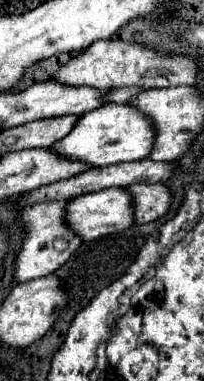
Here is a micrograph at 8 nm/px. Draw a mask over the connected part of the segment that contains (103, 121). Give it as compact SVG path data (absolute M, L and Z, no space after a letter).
M105 104L89 114L81 116L75 130L71 130L61 142L55 142L49 150L61 158L69 158L73 162L83 162L93 168L129 162L129 160L143 160L153 146L153 126L149 120L125 104Z

